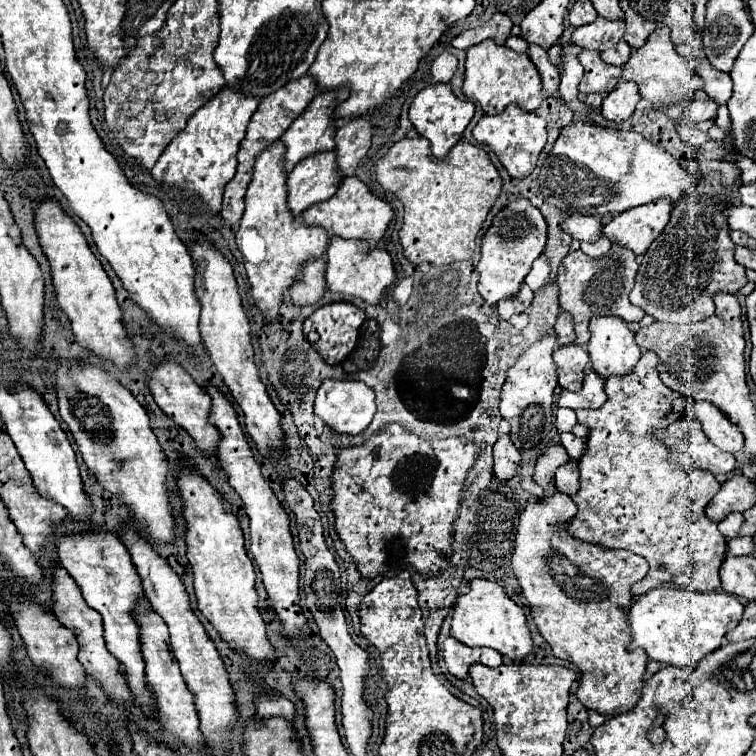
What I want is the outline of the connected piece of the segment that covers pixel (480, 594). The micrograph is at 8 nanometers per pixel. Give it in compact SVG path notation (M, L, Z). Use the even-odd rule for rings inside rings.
M471 579L469 591L455 599L451 635L469 647L491 647L517 661L521 661L533 647L523 609L507 597L501 585L487 579Z

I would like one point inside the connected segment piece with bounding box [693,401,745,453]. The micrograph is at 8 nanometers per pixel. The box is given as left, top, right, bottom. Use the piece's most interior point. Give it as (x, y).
(726, 435)

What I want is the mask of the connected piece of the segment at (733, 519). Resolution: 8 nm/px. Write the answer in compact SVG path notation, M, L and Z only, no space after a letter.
M731 513L727 515L721 523L719 523L719 531L727 537L727 539L733 539L737 533L739 533L739 527L743 525L743 513Z

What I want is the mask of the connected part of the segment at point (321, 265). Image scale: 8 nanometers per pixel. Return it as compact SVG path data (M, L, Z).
M325 259L311 261L307 269L303 269L303 277L295 289L291 289L291 301L299 307L315 305L325 293Z

